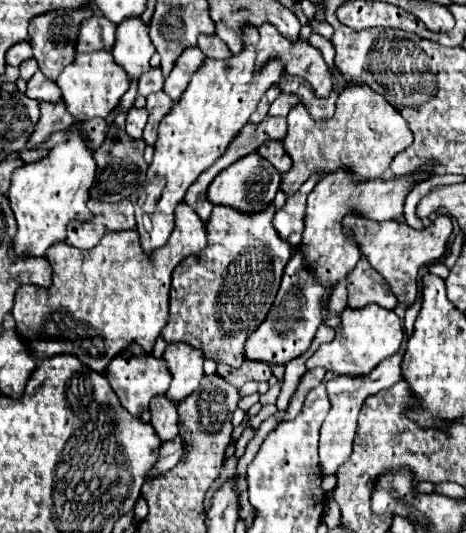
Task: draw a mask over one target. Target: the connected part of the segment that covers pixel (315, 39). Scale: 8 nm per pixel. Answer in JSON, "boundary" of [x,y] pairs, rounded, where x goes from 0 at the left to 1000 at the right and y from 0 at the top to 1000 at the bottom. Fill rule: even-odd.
{"boundary":[[[670,62],[665,68],[665,83],[674,83],[674,88],[682,90],[691,98],[691,105],[700,116],[704,116],[704,124],[708,124],[708,131],[717,131],[717,107],[719,107],[719,92],[708,75],[700,75],[700,71],[691,71],[691,68]]]}

